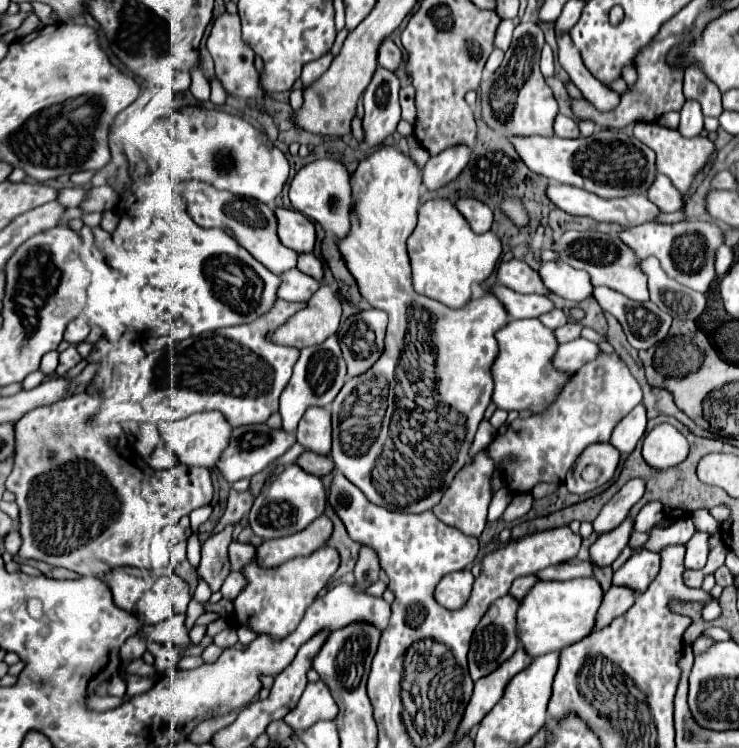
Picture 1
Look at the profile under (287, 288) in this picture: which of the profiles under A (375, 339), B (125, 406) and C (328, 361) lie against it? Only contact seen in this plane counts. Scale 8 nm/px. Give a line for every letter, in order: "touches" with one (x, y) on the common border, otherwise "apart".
A: apart
B: touches (291, 301)
C: apart

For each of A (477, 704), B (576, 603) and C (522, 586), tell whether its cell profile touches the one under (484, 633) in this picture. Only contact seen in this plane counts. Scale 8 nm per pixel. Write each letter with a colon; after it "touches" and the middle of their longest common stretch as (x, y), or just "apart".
A: touches (499, 665)
B: touches (515, 624)
C: touches (514, 597)

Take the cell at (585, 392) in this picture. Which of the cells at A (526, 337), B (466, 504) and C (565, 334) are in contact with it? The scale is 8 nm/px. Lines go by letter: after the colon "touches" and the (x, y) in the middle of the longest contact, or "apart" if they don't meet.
A: touches (556, 398)
B: touches (491, 457)
C: apart

